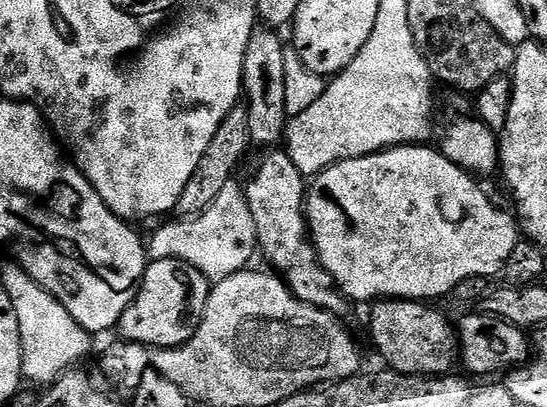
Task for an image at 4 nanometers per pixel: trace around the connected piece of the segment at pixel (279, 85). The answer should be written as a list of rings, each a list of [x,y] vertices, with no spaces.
[[[258,26],[253,29],[251,34],[251,42],[247,46],[247,54],[243,62],[243,96],[247,101],[249,109],[249,121],[251,122],[251,138],[253,144],[269,144],[265,146],[273,146],[277,139],[285,132],[285,120],[287,121],[287,113],[285,103],[287,102],[287,86],[285,85],[285,53],[286,45],[281,45],[281,40],[276,31],[268,26]]]

